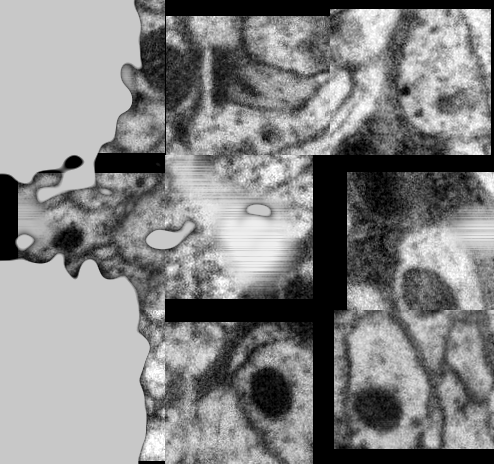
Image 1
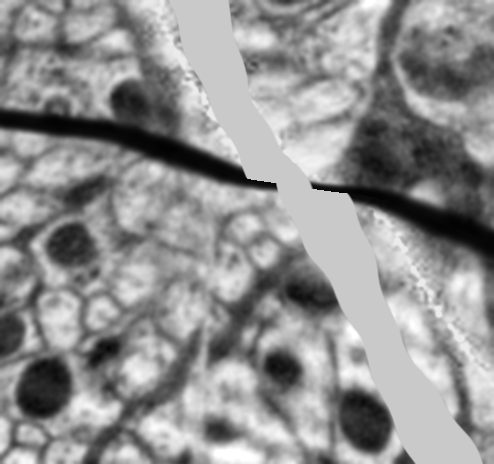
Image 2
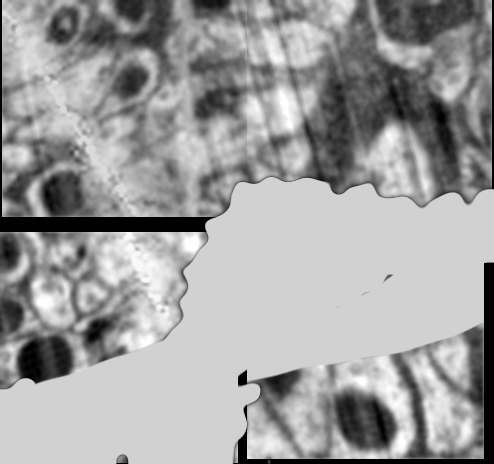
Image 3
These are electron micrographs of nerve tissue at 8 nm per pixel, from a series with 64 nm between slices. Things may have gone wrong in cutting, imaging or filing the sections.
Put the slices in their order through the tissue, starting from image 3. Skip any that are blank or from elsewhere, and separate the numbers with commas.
3, 2, 1

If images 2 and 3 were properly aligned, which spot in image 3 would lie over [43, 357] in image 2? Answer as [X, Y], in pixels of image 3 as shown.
[42, 336]

